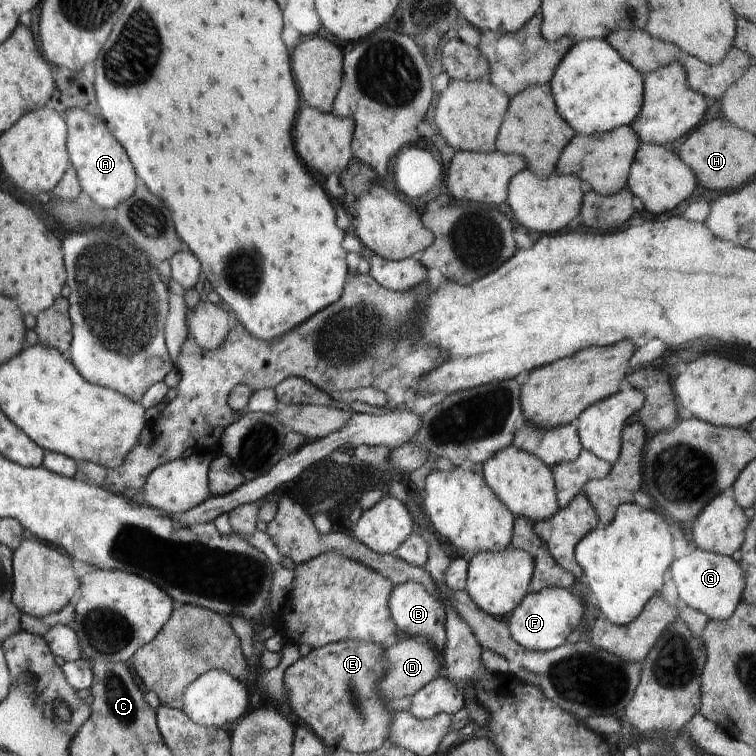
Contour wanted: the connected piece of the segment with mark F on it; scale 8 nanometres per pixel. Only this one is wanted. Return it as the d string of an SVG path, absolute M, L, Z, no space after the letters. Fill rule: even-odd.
M543 588L538 592L529 592L512 612L507 625L512 638L522 648L532 651L546 652L554 650L566 643L570 632L580 628L580 616L584 605L580 594L566 588Z

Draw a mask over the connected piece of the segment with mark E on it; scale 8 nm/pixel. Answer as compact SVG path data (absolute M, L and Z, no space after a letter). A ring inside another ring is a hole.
M342 640L336 643L324 644L324 646L312 648L308 652L307 656L300 657L298 660L294 661L283 674L283 688L286 688L286 701L290 705L293 714L296 714L300 720L304 720L305 724L323 741L326 746L333 747L334 749L344 749L353 753L369 753L369 752L381 752L384 747L390 741L388 738L388 732L390 732L390 720L394 716L394 710L389 710L387 708L386 698L378 692L378 684L380 680L384 678L386 674L386 658L384 658L384 649L380 644L374 644L374 642L358 641L358 640Z

